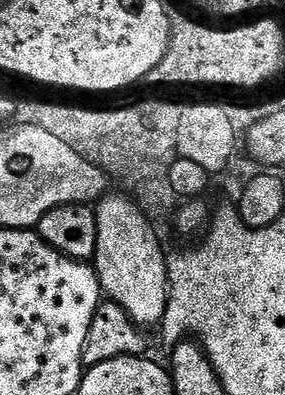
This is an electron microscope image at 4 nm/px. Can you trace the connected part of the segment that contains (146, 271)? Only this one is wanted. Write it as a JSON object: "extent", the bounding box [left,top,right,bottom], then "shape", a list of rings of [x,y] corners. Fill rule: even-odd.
{"extent":[92,195,169,326],"shape":[[[106,195],[96,205],[97,213],[97,252],[92,265],[97,270],[102,293],[112,303],[118,304],[135,323],[142,326],[160,325],[165,317],[165,307],[169,301],[169,265],[167,252],[161,249],[161,240],[153,233],[149,220],[125,196]]]}

